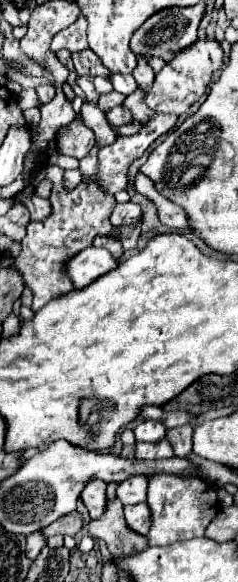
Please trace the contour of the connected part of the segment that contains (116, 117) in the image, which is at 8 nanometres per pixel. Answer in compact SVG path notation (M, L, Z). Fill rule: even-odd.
M116 106L116 108L112 108L110 112L106 112L106 120L108 120L112 126L120 126L120 124L132 122L132 114L130 114L130 110L124 108L124 106Z

